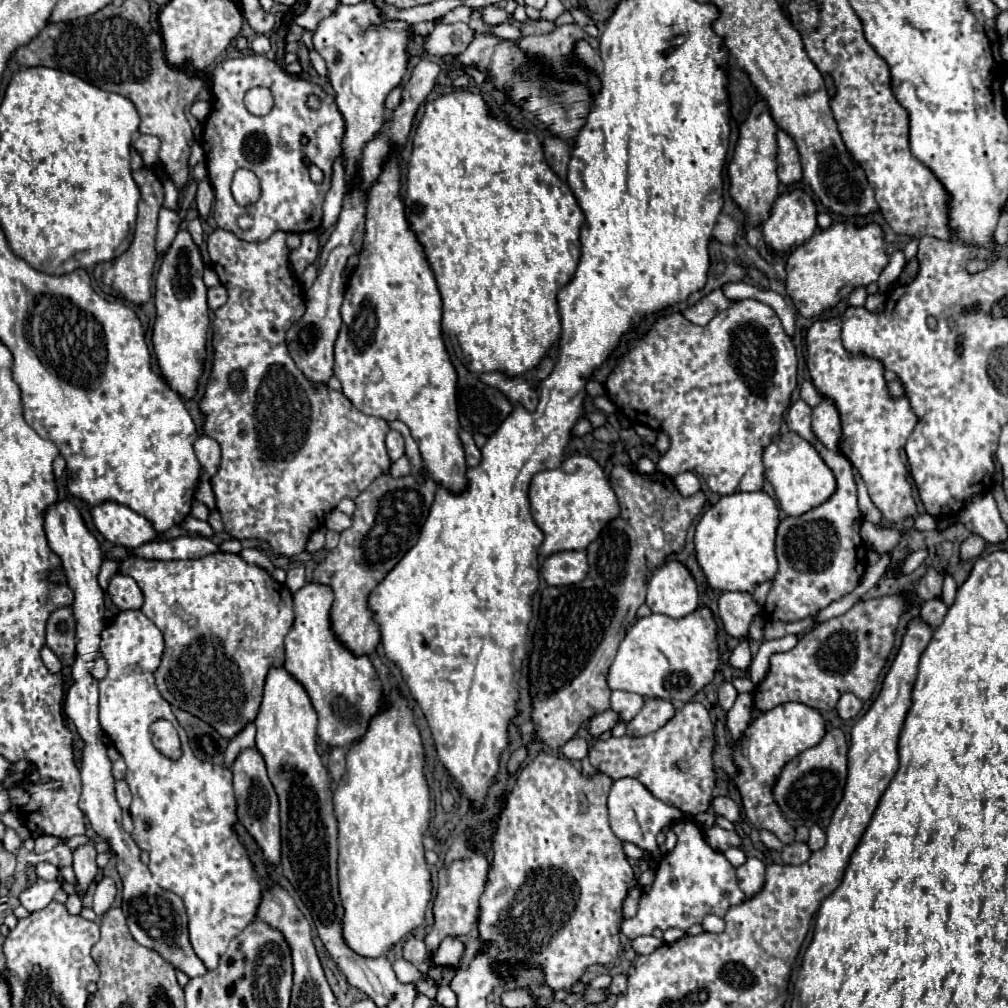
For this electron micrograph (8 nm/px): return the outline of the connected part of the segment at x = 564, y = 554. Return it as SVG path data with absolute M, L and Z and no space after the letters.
M560 551L550 555L542 565L542 575L548 585L580 583L588 575L586 551Z

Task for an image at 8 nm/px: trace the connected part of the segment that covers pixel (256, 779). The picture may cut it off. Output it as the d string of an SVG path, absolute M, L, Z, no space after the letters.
M248 747L240 751L236 761L230 767L234 775L234 791L236 791L236 801L238 801L238 819L240 823L248 829L248 833L256 839L260 845L266 861L272 865L280 863L280 817L278 817L278 797L276 791L268 779L266 773L266 763L260 751L256 747Z

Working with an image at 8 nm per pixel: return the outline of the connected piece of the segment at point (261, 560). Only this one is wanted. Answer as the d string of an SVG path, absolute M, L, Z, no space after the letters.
M242 549L242 551L240 551L240 557L242 557L246 563L250 563L250 565L260 565L260 567L264 567L264 569L272 571L270 559L268 559L268 557L264 557L258 549Z

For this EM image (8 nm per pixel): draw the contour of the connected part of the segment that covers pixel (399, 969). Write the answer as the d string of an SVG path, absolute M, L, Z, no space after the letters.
M396 959L394 961L394 971L396 971L396 977L402 983L416 983L422 977L422 973L406 959Z

